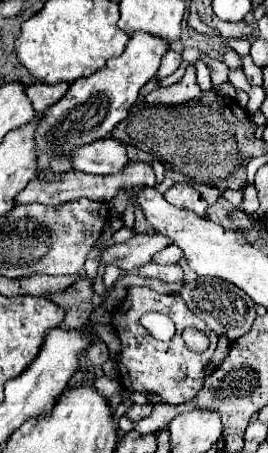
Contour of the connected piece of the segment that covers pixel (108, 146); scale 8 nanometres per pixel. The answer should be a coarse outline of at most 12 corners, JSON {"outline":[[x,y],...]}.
{"outline":[[102,138],[74,148],[74,170],[118,174],[128,164],[124,144]]}

